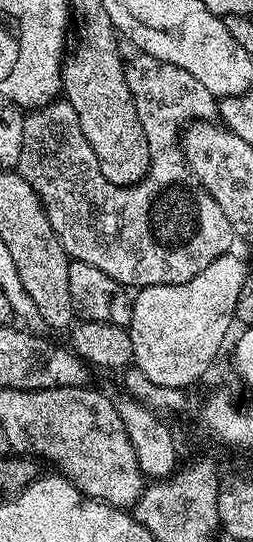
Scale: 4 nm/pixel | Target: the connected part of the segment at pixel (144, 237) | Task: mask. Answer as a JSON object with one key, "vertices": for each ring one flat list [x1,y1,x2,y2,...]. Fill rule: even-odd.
{"vertices":[[135,54,132,60,128,59,125,73,151,151,151,168,138,184,119,188,101,174,93,150,75,120,71,103,65,98,56,98,45,107,28,111,24,115,21,158,17,171,38,194,49,222,71,260,97,266,97,270,109,274,109,278,131,290,189,282,214,259,227,254,233,241,230,222,225,214,221,214,219,207,210,198,195,201,179,185,183,179,188,179,189,172,177,147,177,133,196,120,210,121,217,112,217,98,205,90,205,86,201,86,193,74,146,54]]}

